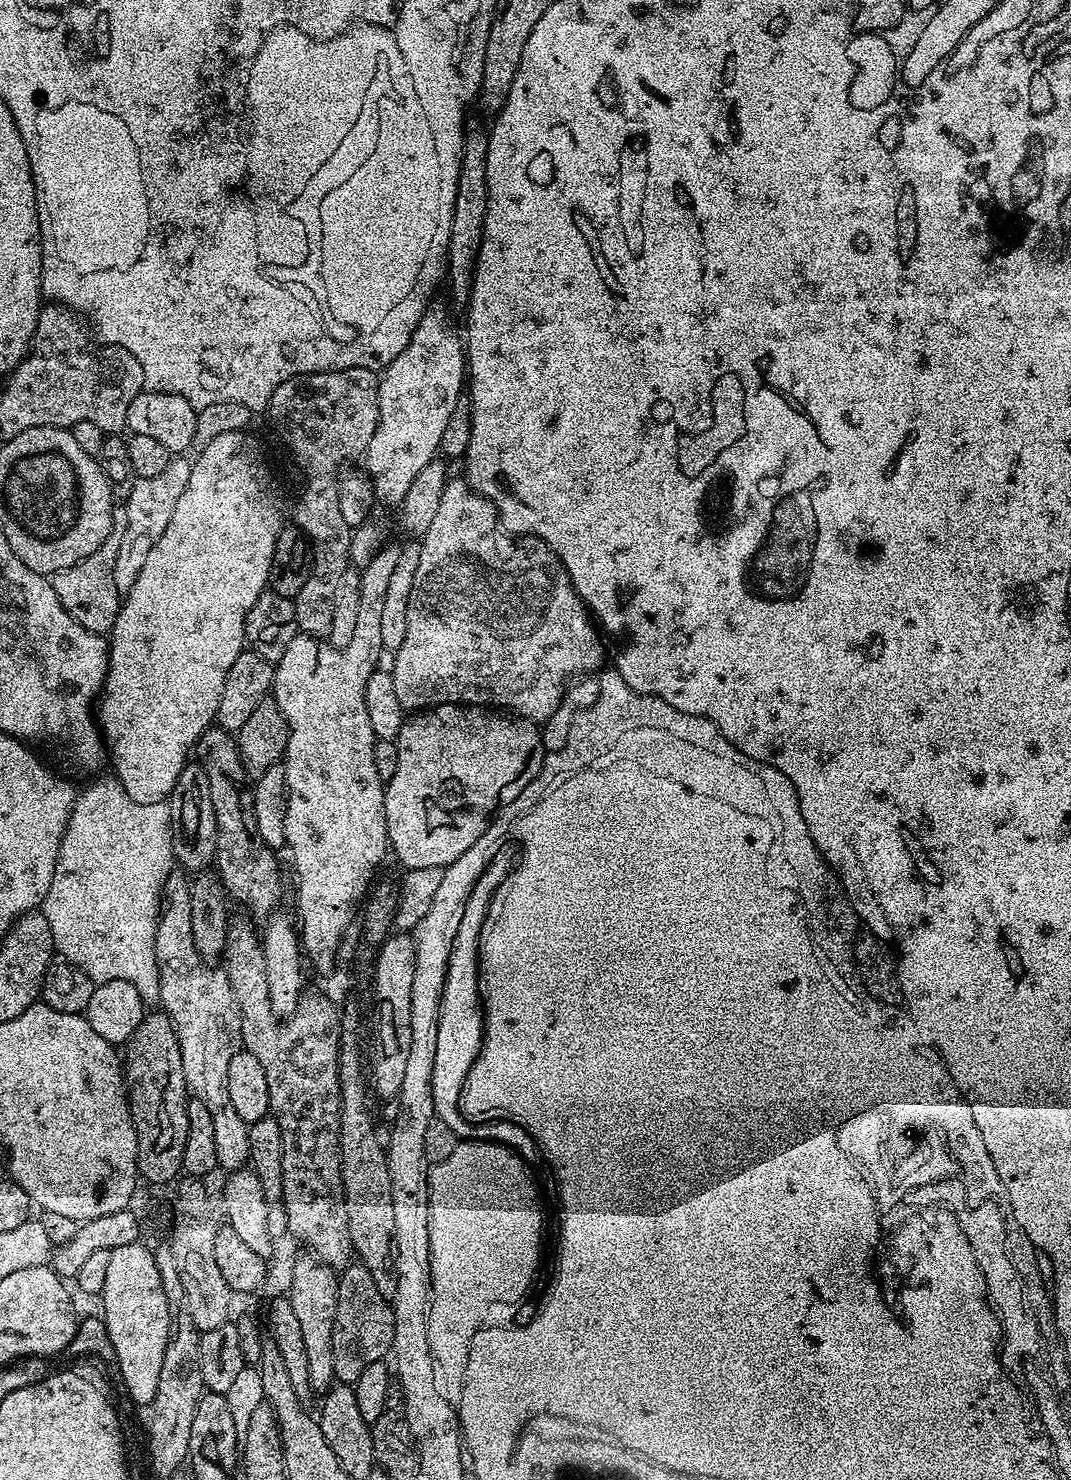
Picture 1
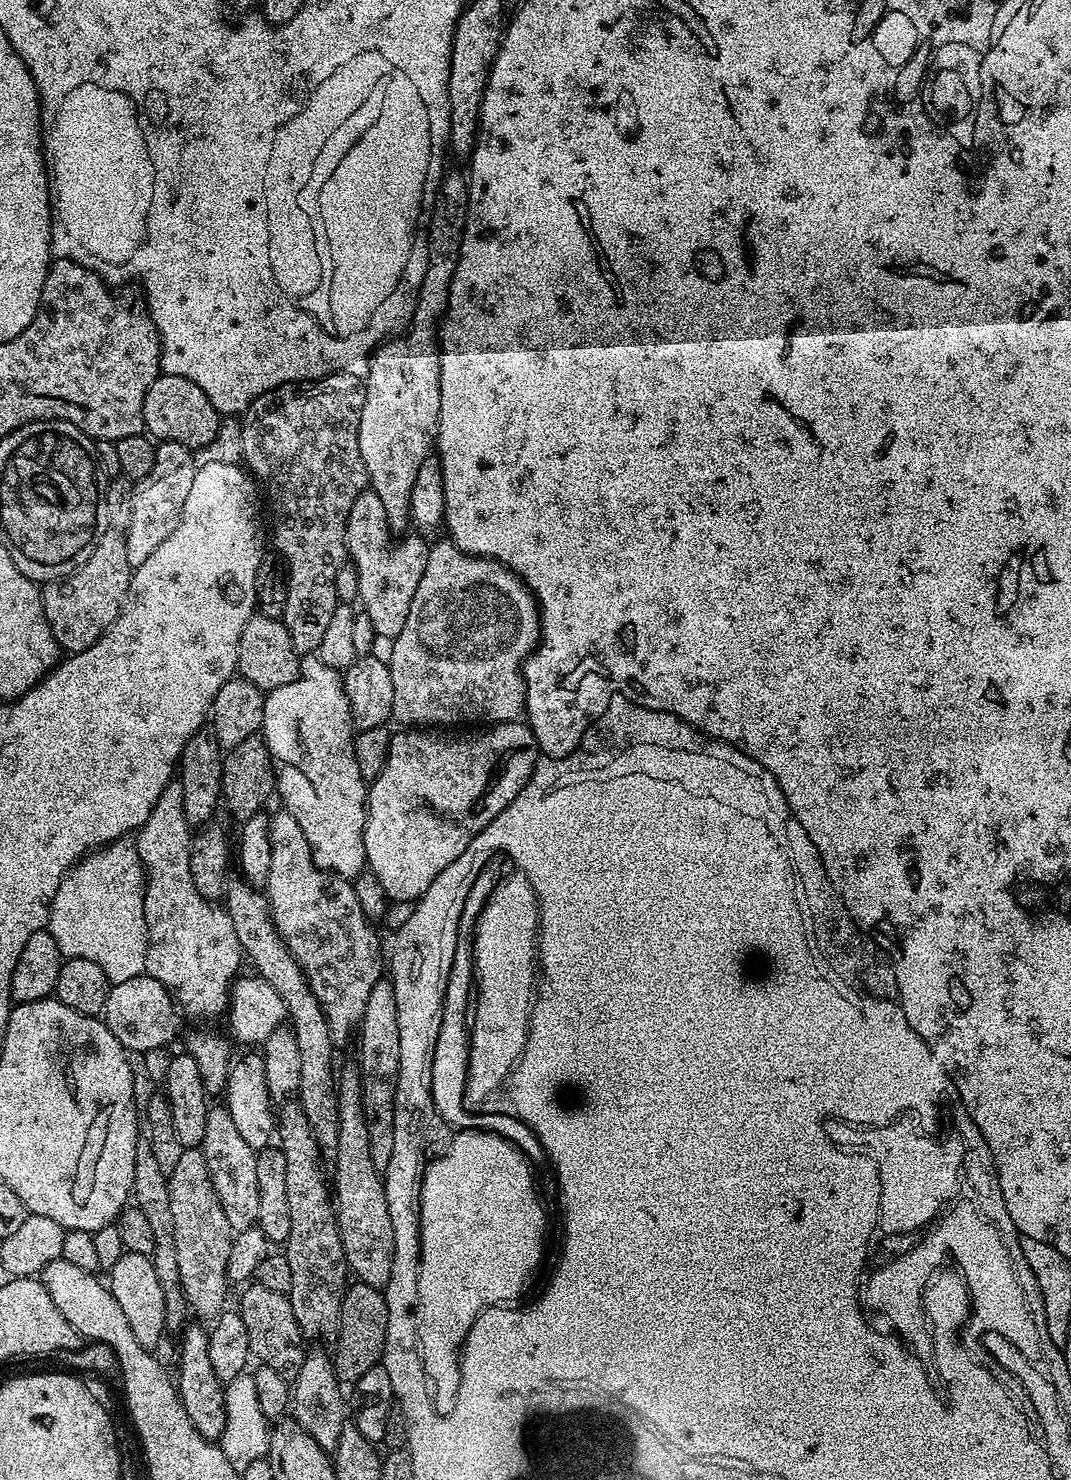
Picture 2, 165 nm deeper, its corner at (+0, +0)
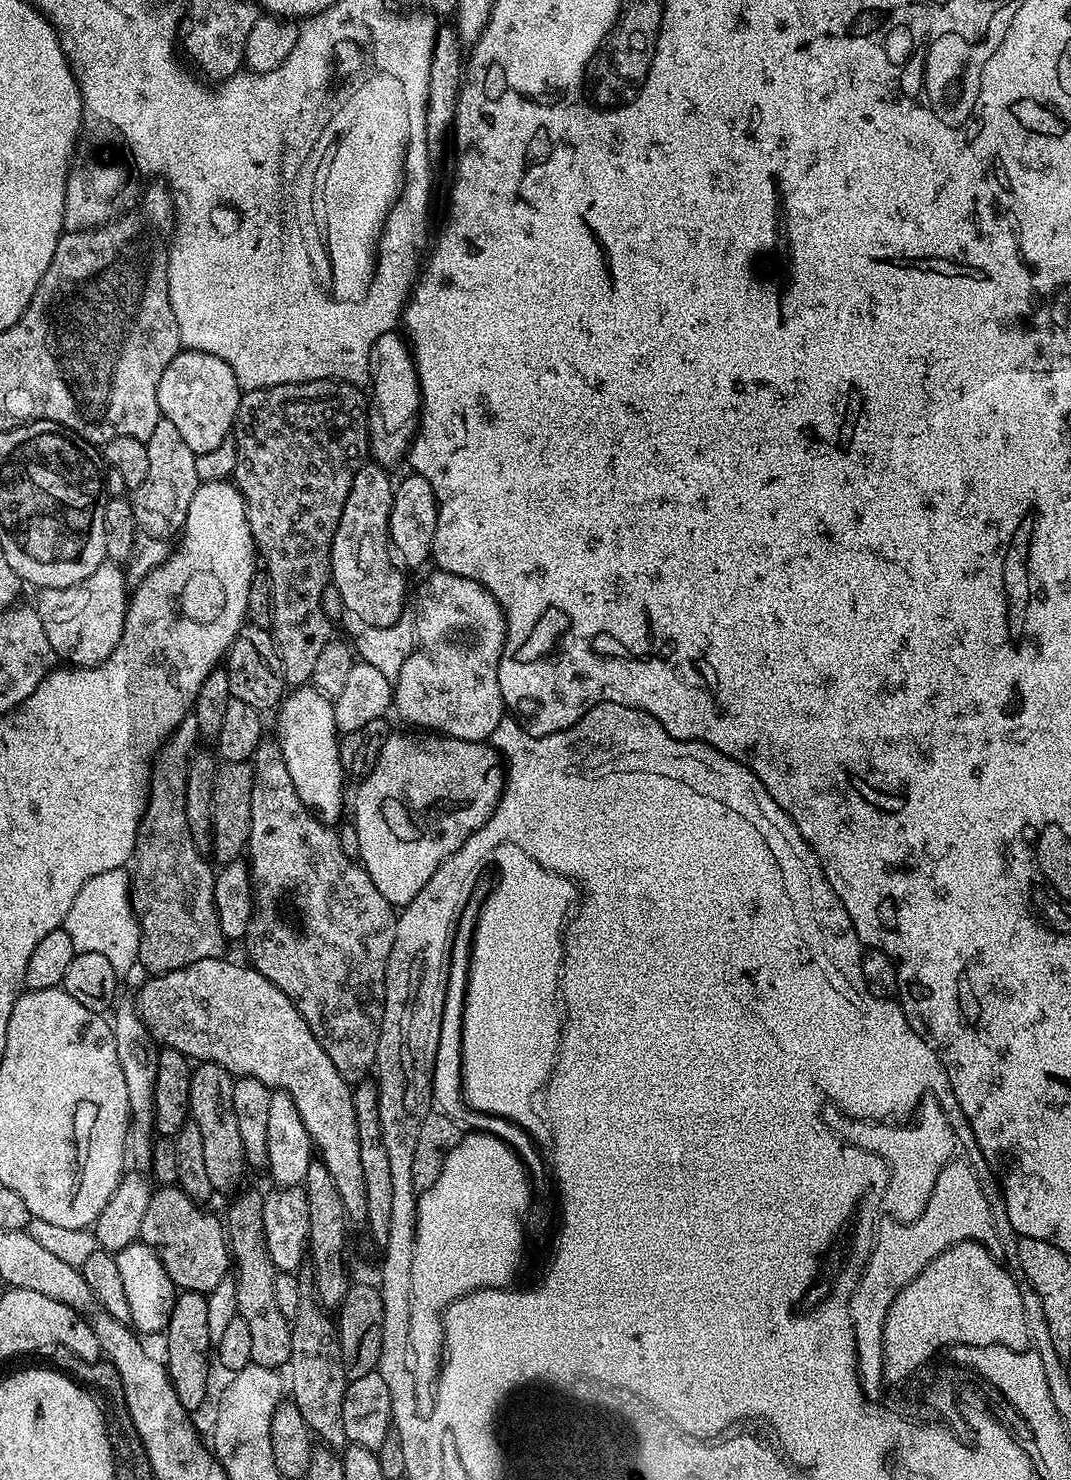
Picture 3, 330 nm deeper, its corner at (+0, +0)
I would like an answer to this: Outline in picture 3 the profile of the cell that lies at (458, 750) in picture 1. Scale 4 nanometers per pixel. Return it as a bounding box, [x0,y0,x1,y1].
[354,730,506,906]

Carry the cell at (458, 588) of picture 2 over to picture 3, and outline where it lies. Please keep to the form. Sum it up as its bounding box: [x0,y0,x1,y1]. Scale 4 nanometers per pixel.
[394,570,506,742]

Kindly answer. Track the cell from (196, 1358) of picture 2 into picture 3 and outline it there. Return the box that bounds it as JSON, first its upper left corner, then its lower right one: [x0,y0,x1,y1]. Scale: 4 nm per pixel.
[166,1291,210,1414]

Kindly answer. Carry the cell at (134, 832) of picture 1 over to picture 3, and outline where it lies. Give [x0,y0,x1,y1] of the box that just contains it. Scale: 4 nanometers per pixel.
[63,868,140,974]

